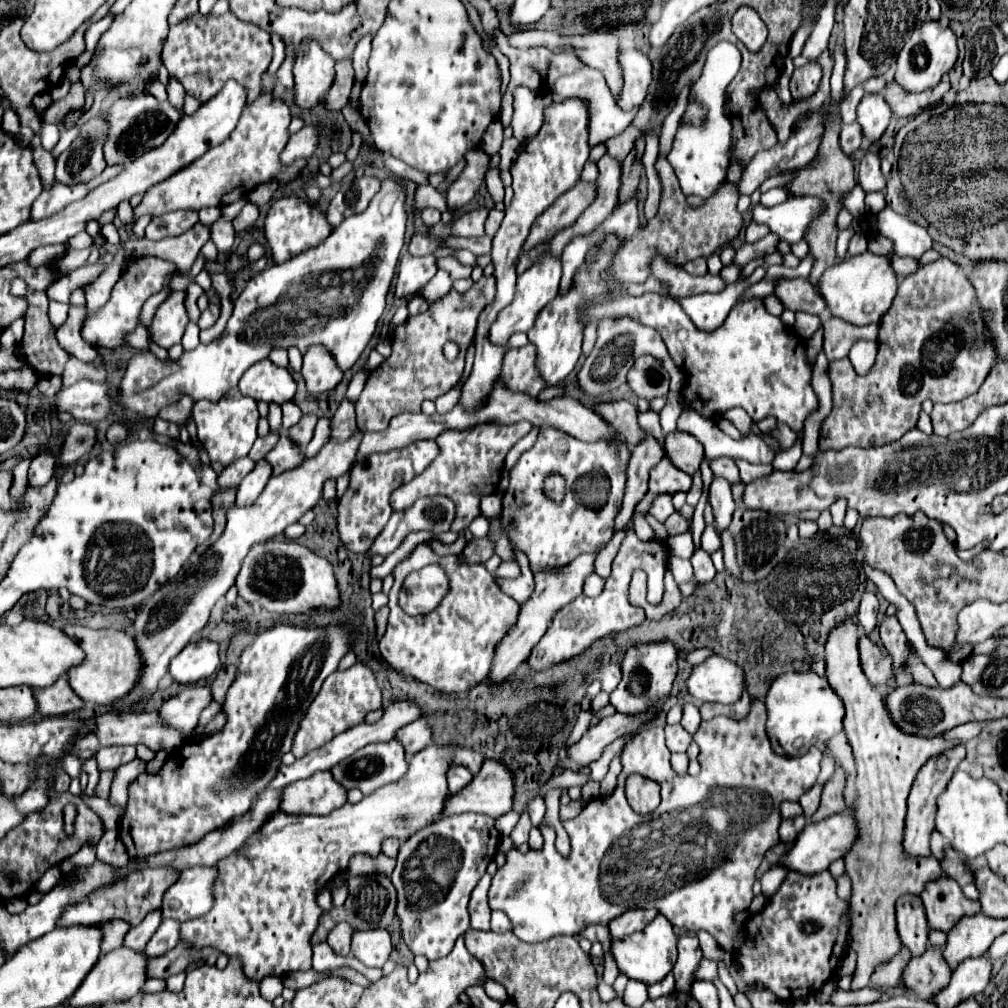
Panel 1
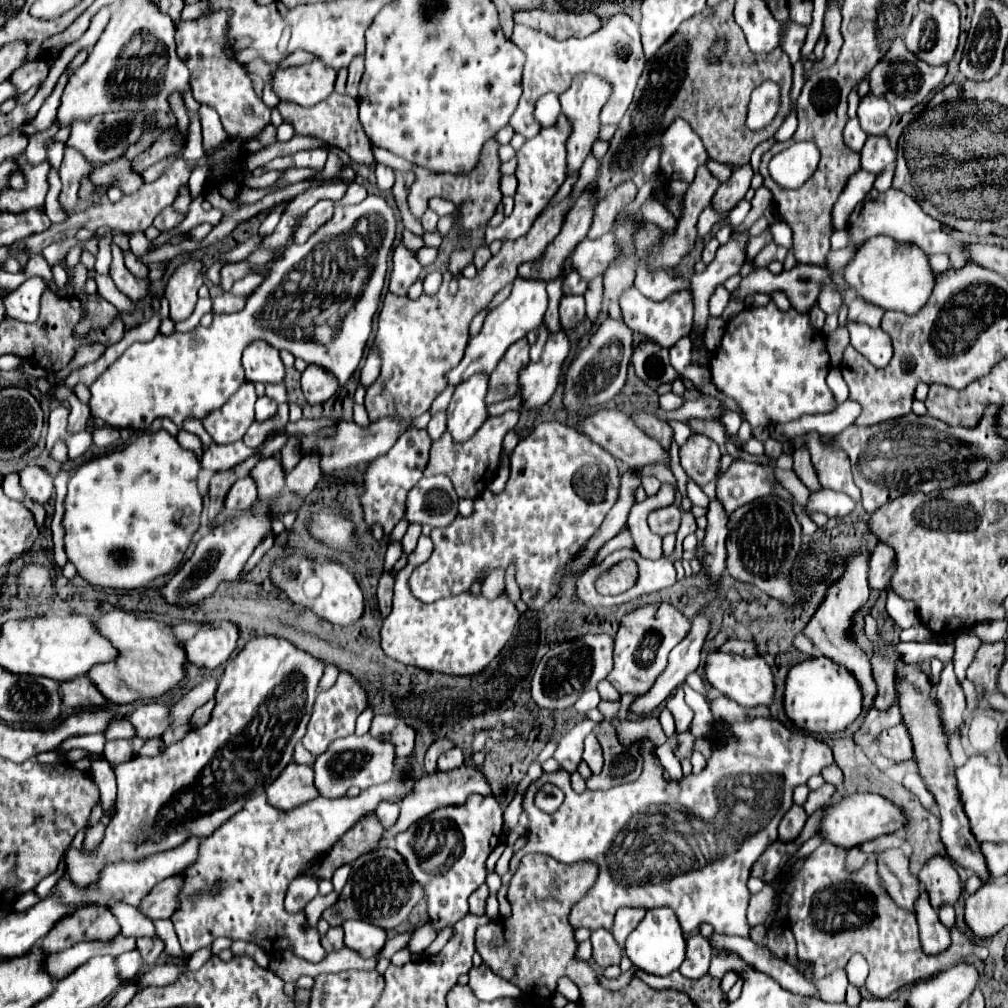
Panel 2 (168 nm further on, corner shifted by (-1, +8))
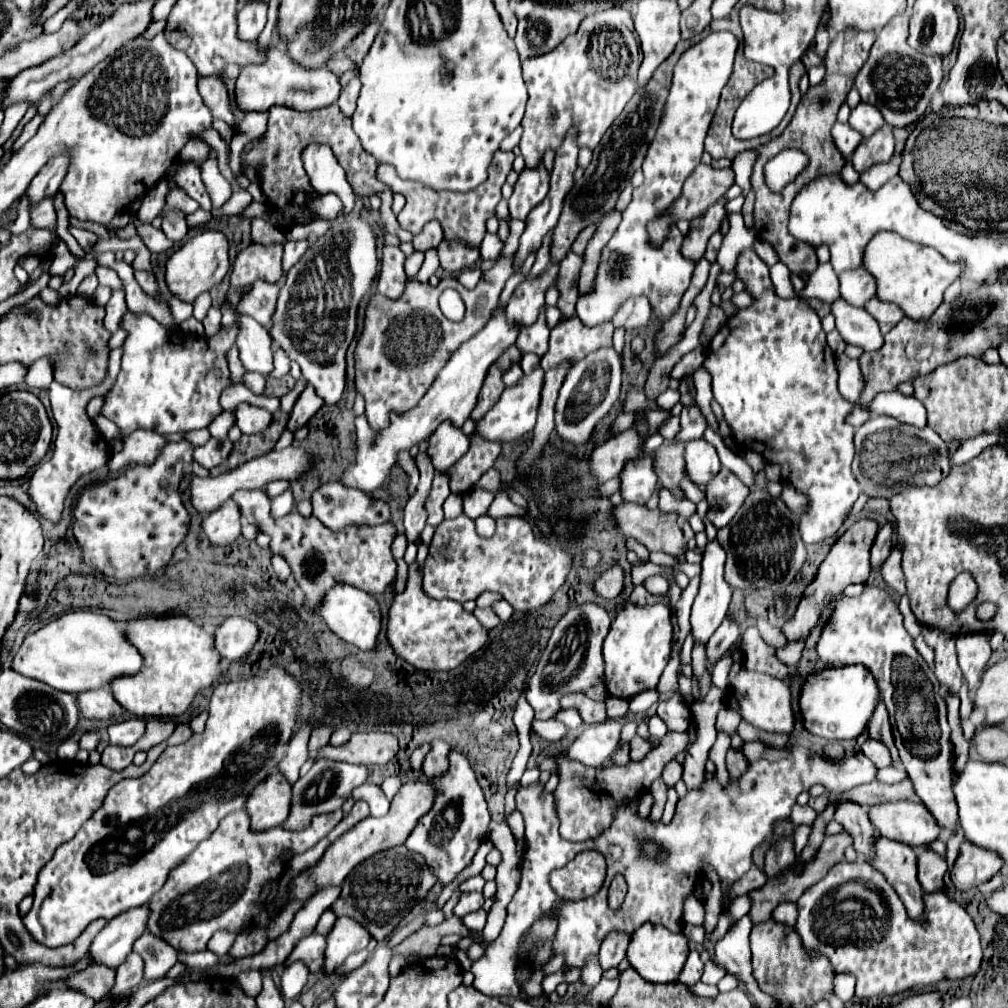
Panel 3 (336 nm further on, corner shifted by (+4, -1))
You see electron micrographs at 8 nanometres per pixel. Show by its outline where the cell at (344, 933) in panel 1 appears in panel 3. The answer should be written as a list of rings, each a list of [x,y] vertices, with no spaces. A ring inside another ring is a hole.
[[[314,932],[294,946],[294,950],[284,960],[284,966],[290,966],[292,962],[304,962],[310,972],[318,972],[324,964],[324,948],[326,948],[326,938]]]

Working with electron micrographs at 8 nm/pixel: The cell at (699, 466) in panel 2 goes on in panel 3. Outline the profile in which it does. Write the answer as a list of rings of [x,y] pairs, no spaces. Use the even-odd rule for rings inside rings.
[[[692,440],[686,444],[686,470],[688,476],[694,484],[698,486],[706,486],[722,468],[720,466],[720,458],[716,454],[716,448],[712,444],[708,444],[706,440]]]

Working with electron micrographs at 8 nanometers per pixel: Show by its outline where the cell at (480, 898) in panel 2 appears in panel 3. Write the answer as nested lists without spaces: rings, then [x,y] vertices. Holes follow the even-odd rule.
[[[464,892],[464,894],[460,896],[456,908],[454,908],[454,914],[456,914],[458,918],[462,918],[464,914],[478,910],[482,904],[484,904],[484,896],[482,896],[480,892]]]

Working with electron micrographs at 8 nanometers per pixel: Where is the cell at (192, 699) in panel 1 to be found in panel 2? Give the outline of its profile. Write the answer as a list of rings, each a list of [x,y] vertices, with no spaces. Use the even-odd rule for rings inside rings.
[[[149,703],[139,707],[129,721],[135,725],[137,735],[141,739],[161,739],[163,733],[171,727],[171,717],[169,717],[169,709],[165,705],[159,703]]]

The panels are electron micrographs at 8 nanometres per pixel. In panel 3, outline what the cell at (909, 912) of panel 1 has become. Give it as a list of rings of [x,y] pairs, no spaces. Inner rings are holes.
[[[836,802],[834,820],[840,822],[854,836],[854,850],[860,852],[868,860],[868,842],[874,838],[872,822],[868,820],[868,812],[854,802]]]

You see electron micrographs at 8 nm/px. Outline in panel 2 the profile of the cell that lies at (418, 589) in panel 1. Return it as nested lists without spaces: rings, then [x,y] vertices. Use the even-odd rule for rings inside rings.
[[[543,421],[533,427],[533,431],[519,441],[511,453],[511,475],[501,493],[485,491],[475,499],[475,511],[471,517],[457,517],[453,525],[433,529],[431,539],[435,543],[433,555],[417,565],[409,577],[409,589],[415,599],[423,603],[433,603],[443,597],[459,595],[469,591],[477,573],[487,567],[503,567],[517,563],[517,583],[521,587],[521,599],[531,607],[543,607],[551,597],[555,583],[555,573],[565,571],[565,565],[581,549],[581,545],[599,529],[601,521],[615,505],[619,497],[619,469],[615,459],[589,441],[575,427],[563,425],[559,421]]]

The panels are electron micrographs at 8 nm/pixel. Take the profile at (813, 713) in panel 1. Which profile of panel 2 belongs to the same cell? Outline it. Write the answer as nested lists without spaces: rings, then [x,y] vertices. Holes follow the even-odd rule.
[[[819,655],[793,665],[785,679],[783,709],[795,727],[809,733],[837,733],[843,731],[861,715],[861,689],[855,677],[835,661]]]

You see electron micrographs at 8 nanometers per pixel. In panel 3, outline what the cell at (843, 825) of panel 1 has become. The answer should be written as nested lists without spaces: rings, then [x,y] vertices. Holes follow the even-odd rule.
[[[922,802],[876,804],[870,808],[870,820],[878,834],[910,844],[912,848],[924,848],[942,834],[942,828]]]

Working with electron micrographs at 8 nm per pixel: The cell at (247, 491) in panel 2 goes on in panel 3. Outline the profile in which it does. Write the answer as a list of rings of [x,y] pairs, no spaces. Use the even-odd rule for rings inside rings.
[[[232,500],[224,502],[220,510],[202,520],[202,530],[206,532],[212,546],[232,544],[240,536],[240,510],[236,510]]]

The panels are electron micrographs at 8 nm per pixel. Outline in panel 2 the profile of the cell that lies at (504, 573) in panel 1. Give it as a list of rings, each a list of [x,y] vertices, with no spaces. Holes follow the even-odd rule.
[[[492,570],[489,575],[487,575],[483,587],[481,587],[481,593],[483,593],[487,599],[497,599],[497,597],[503,593],[503,589],[505,589],[504,577],[504,570]]]

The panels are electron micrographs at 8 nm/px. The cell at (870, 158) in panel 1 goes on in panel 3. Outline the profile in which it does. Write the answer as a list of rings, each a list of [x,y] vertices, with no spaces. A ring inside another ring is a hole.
[[[878,130],[870,138],[864,138],[852,154],[852,164],[858,172],[868,170],[872,164],[888,162],[894,154],[894,136],[890,130]]]

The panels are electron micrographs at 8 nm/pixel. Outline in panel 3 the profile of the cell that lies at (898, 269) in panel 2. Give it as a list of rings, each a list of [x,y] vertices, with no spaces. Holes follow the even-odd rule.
[[[878,232],[866,246],[864,266],[878,280],[878,298],[884,302],[898,302],[908,318],[926,320],[942,304],[944,290],[962,276],[964,262],[948,262],[940,252],[928,246],[908,242],[892,232]]]

